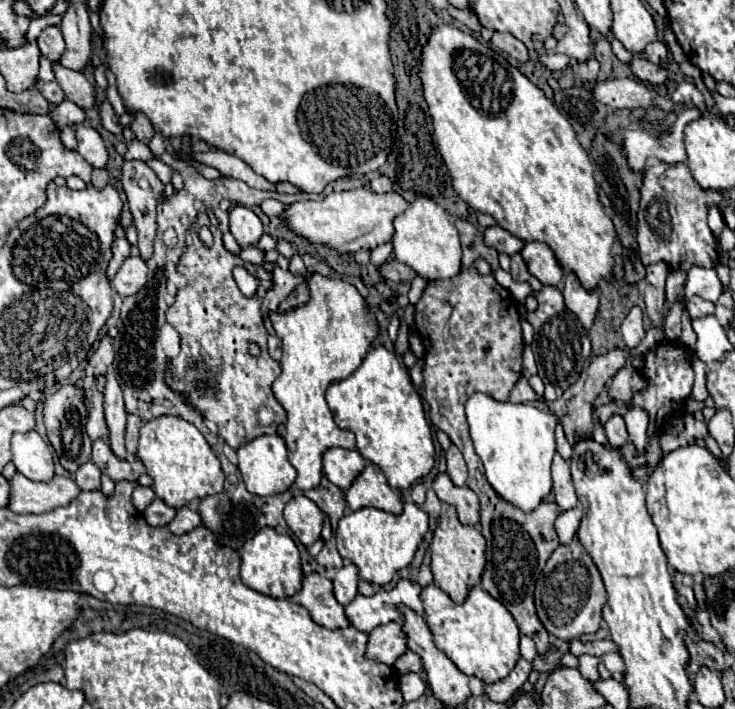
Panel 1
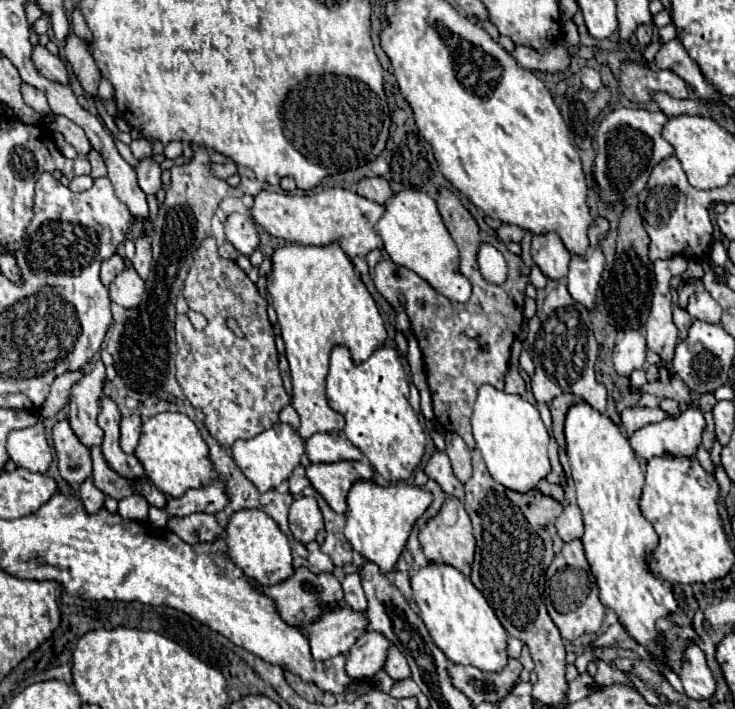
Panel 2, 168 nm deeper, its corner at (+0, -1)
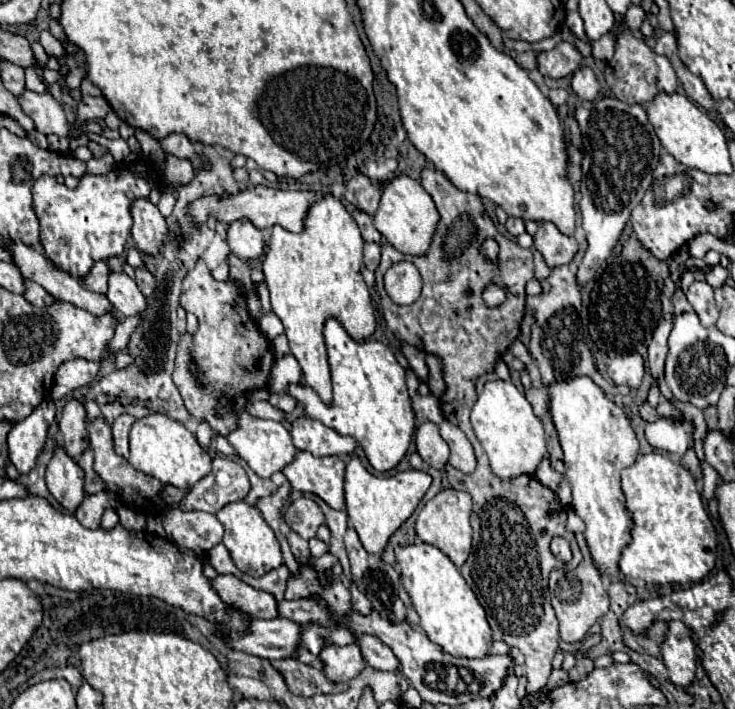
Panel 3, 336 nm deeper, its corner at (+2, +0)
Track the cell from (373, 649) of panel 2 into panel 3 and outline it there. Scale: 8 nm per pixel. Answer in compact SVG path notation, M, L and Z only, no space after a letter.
M357 644L327 646L319 652L319 660L323 664L325 676L329 676L329 682L333 684L349 682L365 668L365 660L361 658L361 650L357 650Z

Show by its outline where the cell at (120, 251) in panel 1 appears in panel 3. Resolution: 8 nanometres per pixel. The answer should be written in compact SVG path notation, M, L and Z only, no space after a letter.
M97 260L91 268L91 272L83 278L79 278L79 282L91 290L91 292L99 292L105 294L107 292L107 276L109 276L109 266L103 260Z

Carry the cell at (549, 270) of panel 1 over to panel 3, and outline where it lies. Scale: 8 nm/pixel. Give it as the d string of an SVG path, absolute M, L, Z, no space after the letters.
M541 222L539 230L533 238L535 238L535 248L543 254L545 262L551 268L571 262L571 258L579 250L575 236L561 234L553 222Z

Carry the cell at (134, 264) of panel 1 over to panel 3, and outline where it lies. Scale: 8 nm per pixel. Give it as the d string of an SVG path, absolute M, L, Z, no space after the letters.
M119 272L119 274L111 274L109 276L109 290L107 290L107 298L113 302L115 310L123 316L137 316L145 310L147 302L145 296L141 294L141 290L137 288L135 280L129 278L127 274Z

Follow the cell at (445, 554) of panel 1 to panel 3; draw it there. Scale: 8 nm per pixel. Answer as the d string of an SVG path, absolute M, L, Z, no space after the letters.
M445 488L423 506L423 510L417 516L415 528L417 528L417 534L423 542L437 546L441 552L445 552L453 560L453 564L457 568L461 568L469 556L469 550L471 550L469 516L471 516L471 496L461 490Z

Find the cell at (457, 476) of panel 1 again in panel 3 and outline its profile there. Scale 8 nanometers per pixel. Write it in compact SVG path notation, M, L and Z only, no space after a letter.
M443 420L439 428L441 428L443 440L449 444L449 450L451 450L449 464L461 470L463 474L471 474L475 470L475 454L473 454L473 446L467 440L467 436L449 420Z

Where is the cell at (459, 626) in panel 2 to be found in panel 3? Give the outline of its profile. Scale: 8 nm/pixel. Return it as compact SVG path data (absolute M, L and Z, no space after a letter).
M417 542L409 546L395 546L395 558L401 568L403 588L421 616L421 628L427 638L453 656L485 658L493 642L485 610L479 606L473 590L467 586L449 556L431 544Z

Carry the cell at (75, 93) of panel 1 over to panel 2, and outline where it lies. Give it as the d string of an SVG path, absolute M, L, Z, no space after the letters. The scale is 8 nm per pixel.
M41 45L33 47L33 63L39 69L39 73L45 75L47 79L57 81L61 85L71 85L67 65L57 55L51 55L45 47L41 47Z

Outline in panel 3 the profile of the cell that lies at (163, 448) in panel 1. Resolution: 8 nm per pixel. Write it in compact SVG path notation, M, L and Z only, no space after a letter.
M151 414L135 420L129 432L129 464L163 484L173 484L177 488L193 488L211 470L211 456L201 448L197 438L177 420L165 414Z

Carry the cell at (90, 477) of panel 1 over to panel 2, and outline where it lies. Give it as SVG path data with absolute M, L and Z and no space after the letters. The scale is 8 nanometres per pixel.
M87 477L87 479L81 483L79 497L81 497L83 507L85 507L87 513L99 511L99 507L103 507L103 501L105 501L103 491L99 491L99 489L93 485L93 479L91 479L91 477Z

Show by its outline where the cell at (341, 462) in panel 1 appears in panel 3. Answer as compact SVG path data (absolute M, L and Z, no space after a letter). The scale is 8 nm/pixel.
M307 416L291 424L291 438L295 448L309 450L313 456L349 456L355 450L351 436L341 436L337 430Z

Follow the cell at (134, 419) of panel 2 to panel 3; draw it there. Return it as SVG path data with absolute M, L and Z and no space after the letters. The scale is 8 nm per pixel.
M121 414L121 416L113 422L113 426L111 426L111 430L113 430L113 446L115 446L115 452L117 452L119 456L123 456L123 458L129 456L129 430L131 430L133 422L135 422L133 416Z

